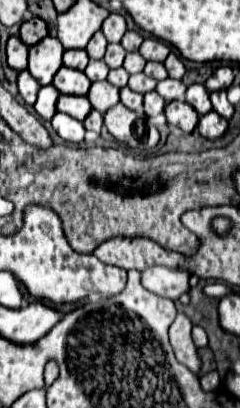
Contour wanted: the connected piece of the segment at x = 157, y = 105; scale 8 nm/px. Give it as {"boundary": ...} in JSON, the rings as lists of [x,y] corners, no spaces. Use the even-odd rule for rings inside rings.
{"boundary":[[[150,91],[144,95],[144,111],[148,117],[160,115],[164,111],[164,105],[166,105],[166,101],[156,91]]]}

